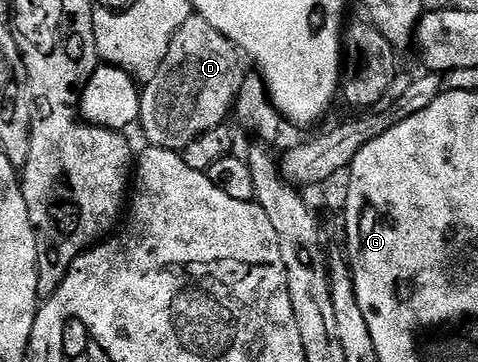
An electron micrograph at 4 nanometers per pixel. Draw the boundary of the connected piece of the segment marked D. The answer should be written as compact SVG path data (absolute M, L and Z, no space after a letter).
M190 16L175 32L175 36L171 40L171 44L167 48L167 56L163 56L163 64L159 64L159 72L155 72L155 76L150 82L144 83L141 91L141 117L139 119L139 130L145 133L145 142L150 146L158 146L159 148L167 148L178 152L184 151L187 144L191 144L191 140L195 140L195 136L199 136L203 132L207 132L211 128L222 125L226 121L225 117L232 115L235 110L237 95L242 86L246 85L245 70L241 67L243 63L242 55L236 46L227 40L227 36L223 36L223 32L219 32L215 28L211 28L211 24L207 24L207 20L196 16Z

